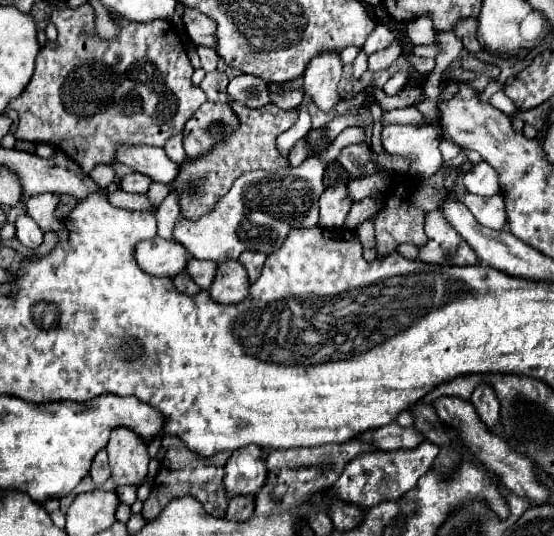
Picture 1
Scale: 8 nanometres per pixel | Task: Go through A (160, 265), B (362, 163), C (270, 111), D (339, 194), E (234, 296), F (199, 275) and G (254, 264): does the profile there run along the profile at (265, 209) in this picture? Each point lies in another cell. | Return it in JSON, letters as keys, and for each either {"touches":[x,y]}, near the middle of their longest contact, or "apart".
{"A":{"touches":[183,246]},"B":{"touches":[346,146]},"C":{"touches":[229,189]},"D":{"touches":[318,206]},"E":{"touches":[228,261]},"F":{"touches":[205,259]},"G":{"touches":[251,250]}}

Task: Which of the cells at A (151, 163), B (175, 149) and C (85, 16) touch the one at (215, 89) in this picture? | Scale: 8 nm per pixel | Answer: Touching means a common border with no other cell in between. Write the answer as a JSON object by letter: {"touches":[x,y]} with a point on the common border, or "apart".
{"A":"apart","B":"apart","C":{"touches":[203,92]}}

